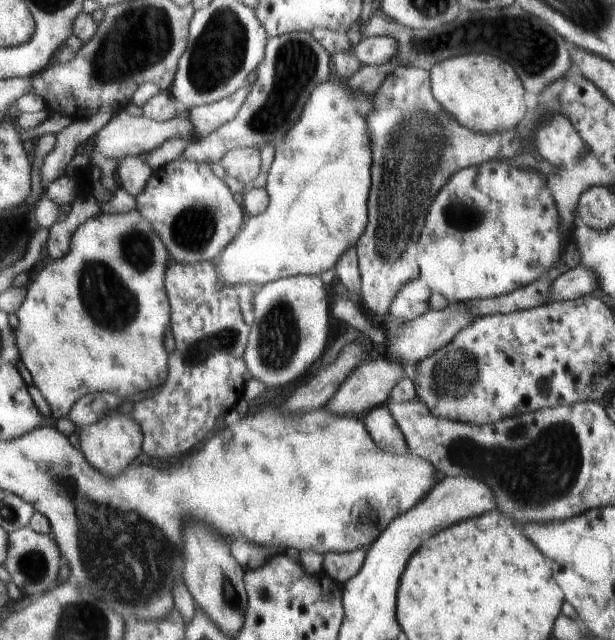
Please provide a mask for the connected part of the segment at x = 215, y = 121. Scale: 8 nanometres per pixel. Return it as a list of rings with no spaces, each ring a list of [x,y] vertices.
[[[253,78],[246,81],[239,89],[222,100],[200,105],[189,110],[189,120],[192,121],[195,138],[208,136],[213,130],[219,129],[223,124],[232,120],[238,112],[240,105],[249,93]]]

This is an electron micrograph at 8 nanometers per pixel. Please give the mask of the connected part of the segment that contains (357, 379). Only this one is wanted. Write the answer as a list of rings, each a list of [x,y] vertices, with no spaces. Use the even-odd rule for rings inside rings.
[[[389,355],[370,360],[370,362],[364,363],[362,367],[359,367],[351,375],[351,378],[340,386],[338,392],[336,392],[336,395],[325,409],[337,415],[346,416],[348,414],[356,415],[360,414],[360,412],[368,412],[374,407],[387,404],[390,391],[403,375],[404,371],[401,364],[396,359],[390,358]]]

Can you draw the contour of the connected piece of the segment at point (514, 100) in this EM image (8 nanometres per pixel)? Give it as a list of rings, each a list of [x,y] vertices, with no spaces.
[[[465,54],[434,63],[431,91],[434,97],[461,125],[477,133],[506,133],[517,130],[527,114],[522,81],[504,61],[486,54]]]

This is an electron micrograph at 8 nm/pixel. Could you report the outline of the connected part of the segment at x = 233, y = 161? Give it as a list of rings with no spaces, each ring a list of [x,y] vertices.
[[[259,147],[230,149],[219,160],[228,176],[233,176],[244,185],[251,183],[258,175],[261,168]]]

